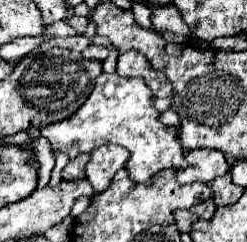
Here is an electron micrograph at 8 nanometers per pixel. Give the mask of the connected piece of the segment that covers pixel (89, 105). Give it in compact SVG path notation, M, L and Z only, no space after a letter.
M101 73L87 103L65 121L43 127L41 135L51 143L53 151L67 153L71 159L81 153L91 153L95 147L105 143L123 145L131 153L131 159L125 167L131 179L137 179L139 183L149 183L163 169L169 169L173 165L187 165L177 129L159 121L159 111L155 109L153 99L155 97L151 89L147 89L143 79L127 79L119 77L117 73Z

